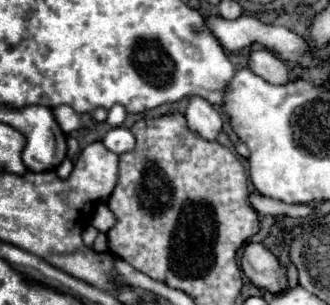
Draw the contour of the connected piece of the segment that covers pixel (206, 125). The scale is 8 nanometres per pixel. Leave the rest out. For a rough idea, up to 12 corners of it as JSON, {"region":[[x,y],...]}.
{"region":[[190,97],[188,127],[206,141],[222,131],[220,111],[202,97]]}

